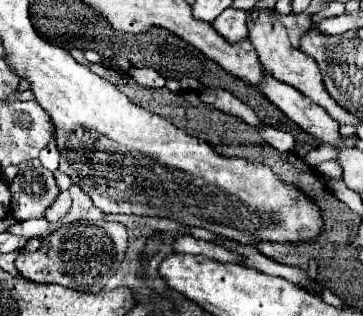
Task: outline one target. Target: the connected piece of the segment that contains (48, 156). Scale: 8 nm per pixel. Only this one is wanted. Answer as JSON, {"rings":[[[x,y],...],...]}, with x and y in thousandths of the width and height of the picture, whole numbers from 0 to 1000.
{"rings":[[[149,411],[149,424],[143,424],[132,462],[116,475],[116,487],[110,487],[105,500],[110,500],[110,513],[116,513],[132,538],[154,538],[154,532],[160,532],[160,500],[165,500],[165,487],[160,487],[160,468],[154,468],[154,411]]]}

